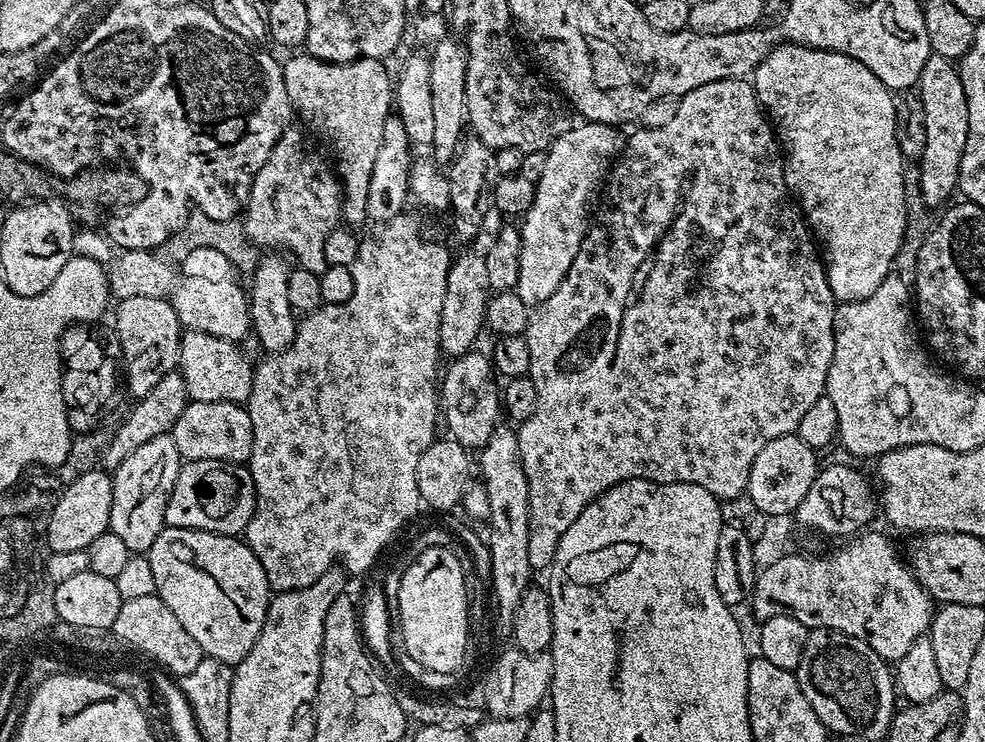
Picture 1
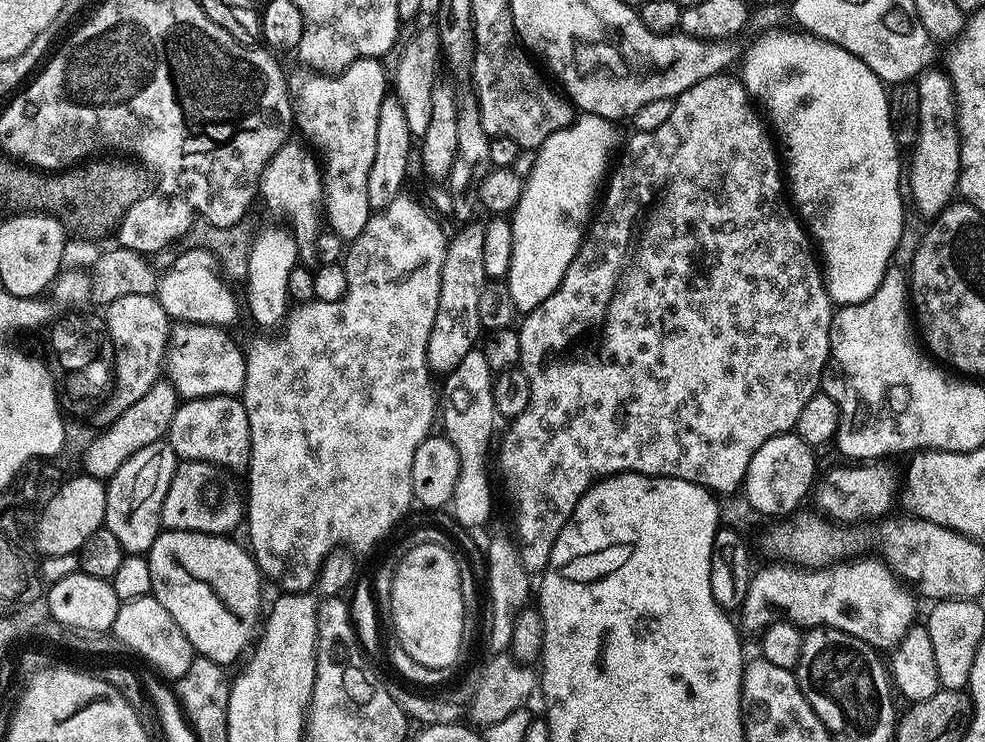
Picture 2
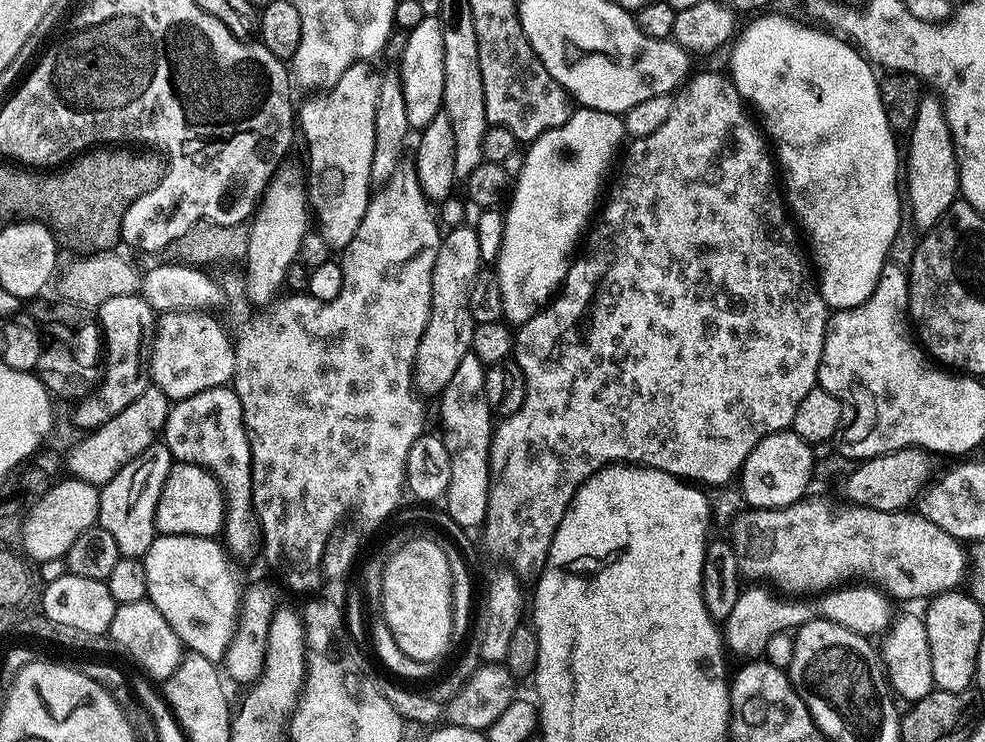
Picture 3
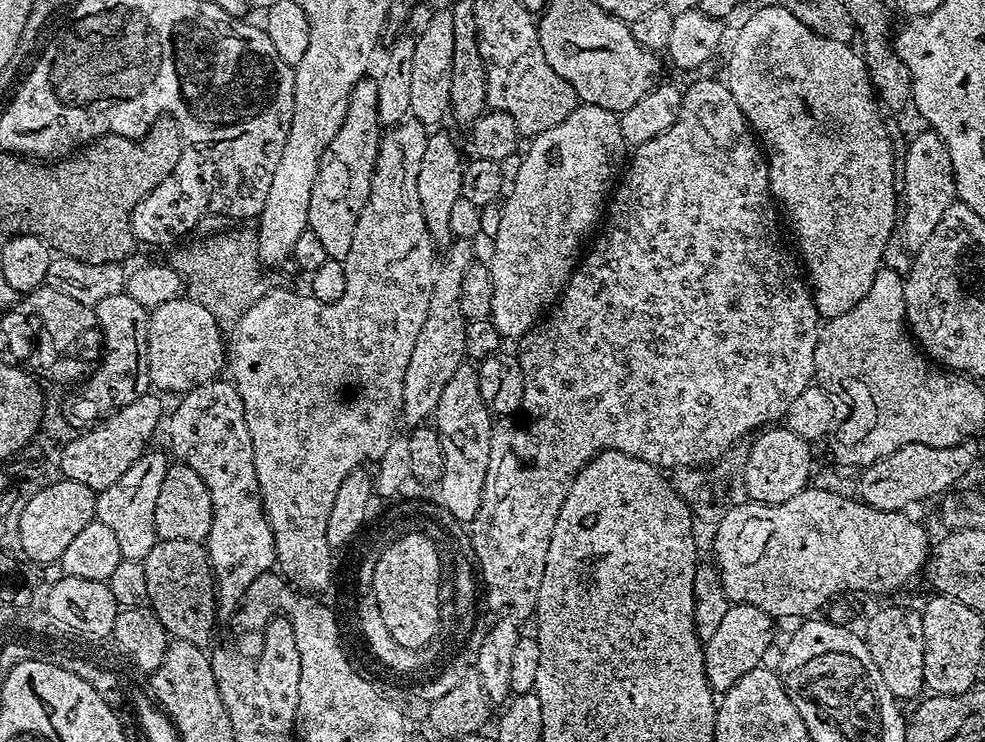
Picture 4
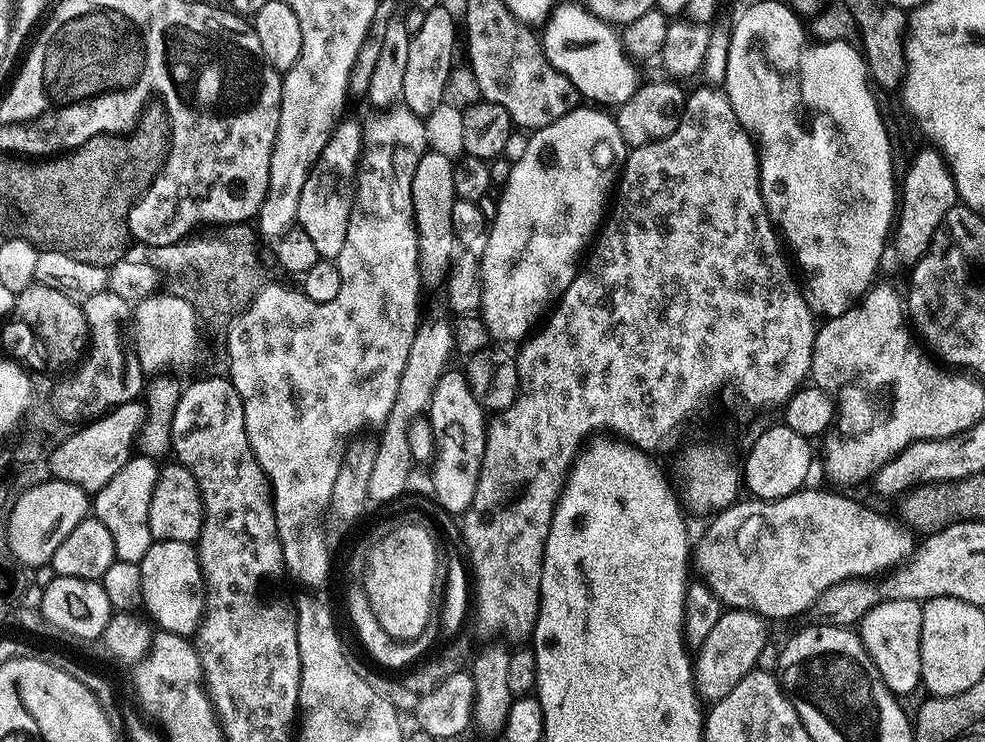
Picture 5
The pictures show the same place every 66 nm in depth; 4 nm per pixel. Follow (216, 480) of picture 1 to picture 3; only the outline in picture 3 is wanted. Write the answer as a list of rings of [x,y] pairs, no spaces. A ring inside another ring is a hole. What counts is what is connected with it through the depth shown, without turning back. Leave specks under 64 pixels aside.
[[[173,463],[170,474],[166,474],[166,482],[162,486],[162,494],[158,494],[158,510],[156,511],[156,530],[161,536],[211,536],[219,537],[224,523],[224,497],[219,484],[209,472],[197,464]]]

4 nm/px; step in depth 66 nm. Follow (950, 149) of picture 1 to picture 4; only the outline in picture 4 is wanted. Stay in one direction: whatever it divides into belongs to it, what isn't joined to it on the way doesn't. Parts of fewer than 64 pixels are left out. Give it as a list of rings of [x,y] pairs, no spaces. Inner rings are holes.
[[[931,130],[923,131],[909,142],[908,153],[904,156],[904,176],[902,172],[902,223],[898,236],[912,254],[926,246],[926,238],[934,234],[934,226],[942,222],[942,214],[946,214],[957,199],[956,176],[942,138]]]

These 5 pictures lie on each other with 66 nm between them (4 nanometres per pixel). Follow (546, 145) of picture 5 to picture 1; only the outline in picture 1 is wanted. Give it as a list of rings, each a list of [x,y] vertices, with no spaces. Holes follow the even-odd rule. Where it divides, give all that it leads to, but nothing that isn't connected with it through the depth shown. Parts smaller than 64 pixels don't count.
[[[580,122],[566,134],[558,136],[544,152],[544,165],[538,182],[535,184],[534,202],[528,207],[518,224],[521,254],[518,262],[518,282],[514,291],[525,304],[535,306],[546,302],[546,298],[550,298],[550,294],[554,294],[554,290],[558,290],[558,286],[564,280],[564,275],[570,270],[570,266],[582,246],[584,235],[590,227],[588,207],[592,204],[592,195],[595,194],[596,187],[599,184],[601,187],[602,181],[609,175],[614,161],[619,157],[626,143],[625,133],[620,132],[623,131],[614,124]]]

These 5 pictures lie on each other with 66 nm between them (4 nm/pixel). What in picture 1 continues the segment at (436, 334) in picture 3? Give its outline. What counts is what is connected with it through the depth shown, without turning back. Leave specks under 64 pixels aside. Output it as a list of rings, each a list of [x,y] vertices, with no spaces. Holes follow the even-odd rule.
[[[496,208],[485,209],[483,226],[478,235],[459,253],[455,253],[450,270],[446,274],[446,299],[442,302],[442,326],[438,326],[439,349],[445,357],[464,356],[477,347],[476,339],[485,327],[484,311],[490,299],[492,287],[486,271],[486,254],[496,233],[504,225],[504,217]]]

